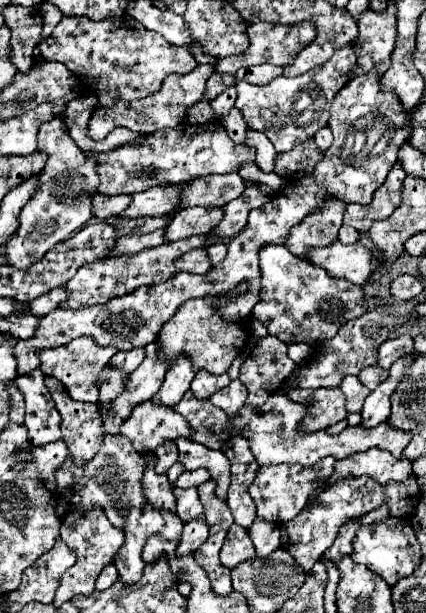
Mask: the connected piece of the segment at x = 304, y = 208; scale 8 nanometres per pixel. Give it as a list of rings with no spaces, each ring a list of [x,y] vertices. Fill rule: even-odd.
[[[358,75],[356,79],[348,81],[334,97],[330,121],[328,121],[334,143],[324,153],[324,159],[316,165],[316,171],[298,183],[288,183],[286,189],[276,195],[272,201],[268,201],[264,207],[258,207],[250,213],[246,229],[230,241],[228,255],[222,263],[218,263],[212,271],[206,275],[192,275],[192,273],[180,273],[168,279],[166,283],[152,285],[152,287],[138,287],[136,291],[122,295],[120,299],[112,299],[100,307],[86,307],[80,311],[64,311],[54,309],[46,317],[40,319],[40,325],[36,329],[36,335],[28,341],[18,341],[16,361],[18,361],[18,373],[24,375],[26,371],[32,371],[38,367],[38,349],[44,347],[60,347],[70,343],[76,337],[92,335],[96,343],[100,345],[114,345],[122,351],[134,349],[134,347],[146,347],[146,343],[152,343],[152,339],[158,335],[162,325],[178,311],[180,305],[184,305],[188,299],[194,297],[206,297],[206,295],[224,295],[232,291],[240,281],[248,279],[250,289],[244,295],[238,295],[236,299],[218,299],[218,313],[228,321],[240,321],[248,319],[252,315],[252,307],[258,299],[260,289],[260,267],[258,267],[258,249],[264,243],[284,243],[288,237],[288,231],[292,225],[300,223],[304,215],[312,213],[320,207],[322,199],[326,195],[332,195],[344,203],[370,203],[372,193],[386,181],[388,171],[398,161],[398,149],[404,145],[404,141],[410,137],[410,119],[404,115],[400,101],[390,91],[380,91],[380,83],[376,75]],[[354,137],[354,145],[348,147],[348,139]],[[378,141],[386,141],[386,153],[384,147],[374,151],[374,145]]]

